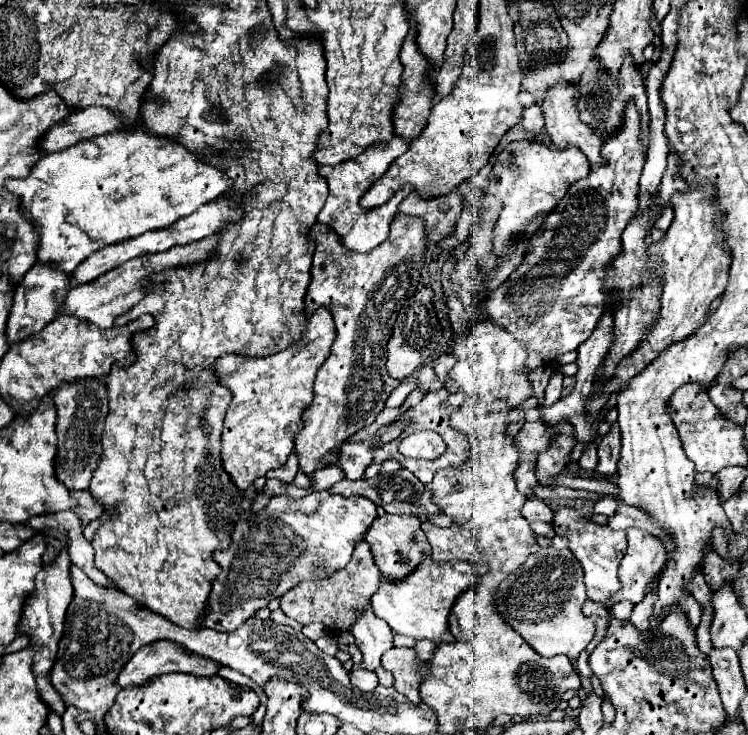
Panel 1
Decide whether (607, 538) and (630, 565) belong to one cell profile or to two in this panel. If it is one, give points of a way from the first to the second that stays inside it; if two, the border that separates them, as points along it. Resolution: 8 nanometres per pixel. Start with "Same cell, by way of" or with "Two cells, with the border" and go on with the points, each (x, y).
Two cells, with the border (614, 603), (612, 603), (612, 595), (615, 595), (615, 592), (619, 592), (622, 588), (618, 569), (627, 551), (626, 531)

